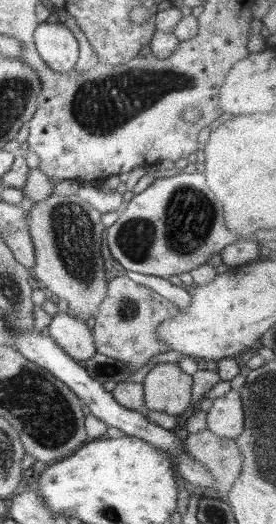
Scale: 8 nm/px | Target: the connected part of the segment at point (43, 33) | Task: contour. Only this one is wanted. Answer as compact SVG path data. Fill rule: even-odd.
M39 23L34 32L34 45L51 70L67 72L75 69L80 48L67 27L59 23Z

